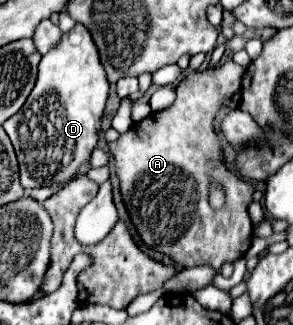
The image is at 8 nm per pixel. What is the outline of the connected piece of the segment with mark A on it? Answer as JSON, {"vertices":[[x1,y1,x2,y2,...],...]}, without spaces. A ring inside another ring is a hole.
{"vertices":[[232,60,210,70,188,70,188,74,176,86,176,100,172,106,162,112,152,112,142,122,133,124,126,134,120,134,118,140,108,142,108,150,114,156,116,174,120,180,120,194,130,220,138,230,138,236,148,248,170,256,184,268,204,264,220,272,222,264,242,258,252,242,248,204,252,202,254,188,226,168,220,142,214,132,214,116,224,106,224,100,240,90,242,74,244,68],[210,182,218,182,226,194,226,202,220,210,214,210,208,204]]}

